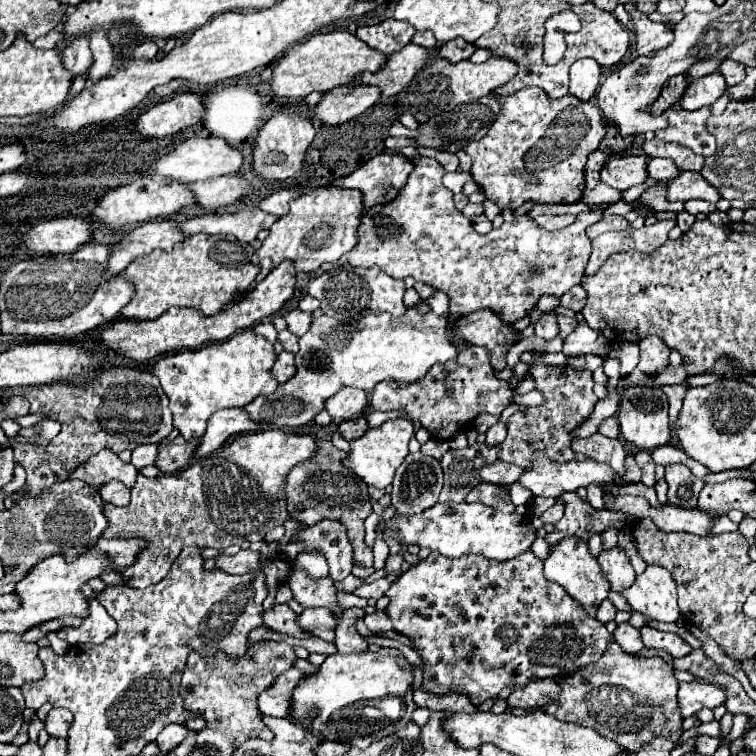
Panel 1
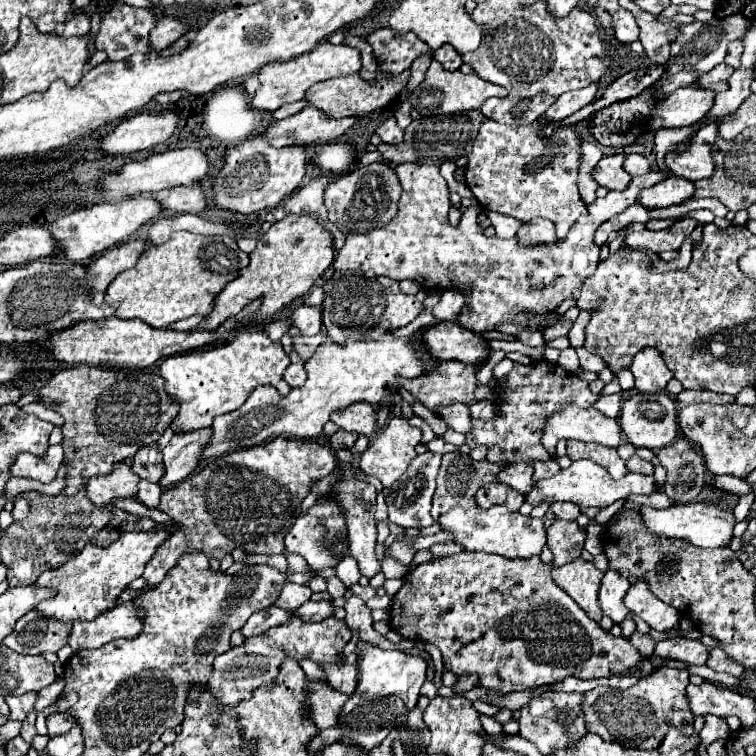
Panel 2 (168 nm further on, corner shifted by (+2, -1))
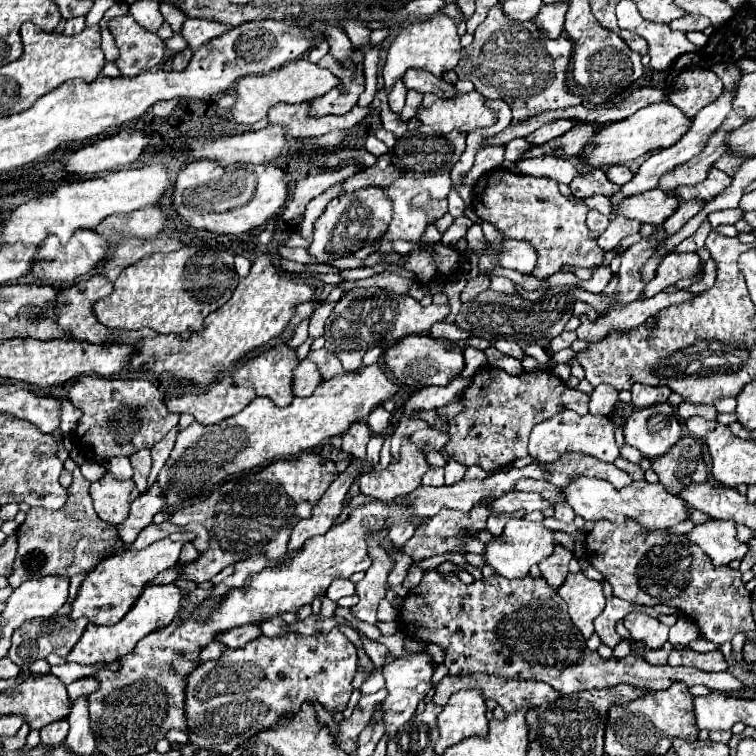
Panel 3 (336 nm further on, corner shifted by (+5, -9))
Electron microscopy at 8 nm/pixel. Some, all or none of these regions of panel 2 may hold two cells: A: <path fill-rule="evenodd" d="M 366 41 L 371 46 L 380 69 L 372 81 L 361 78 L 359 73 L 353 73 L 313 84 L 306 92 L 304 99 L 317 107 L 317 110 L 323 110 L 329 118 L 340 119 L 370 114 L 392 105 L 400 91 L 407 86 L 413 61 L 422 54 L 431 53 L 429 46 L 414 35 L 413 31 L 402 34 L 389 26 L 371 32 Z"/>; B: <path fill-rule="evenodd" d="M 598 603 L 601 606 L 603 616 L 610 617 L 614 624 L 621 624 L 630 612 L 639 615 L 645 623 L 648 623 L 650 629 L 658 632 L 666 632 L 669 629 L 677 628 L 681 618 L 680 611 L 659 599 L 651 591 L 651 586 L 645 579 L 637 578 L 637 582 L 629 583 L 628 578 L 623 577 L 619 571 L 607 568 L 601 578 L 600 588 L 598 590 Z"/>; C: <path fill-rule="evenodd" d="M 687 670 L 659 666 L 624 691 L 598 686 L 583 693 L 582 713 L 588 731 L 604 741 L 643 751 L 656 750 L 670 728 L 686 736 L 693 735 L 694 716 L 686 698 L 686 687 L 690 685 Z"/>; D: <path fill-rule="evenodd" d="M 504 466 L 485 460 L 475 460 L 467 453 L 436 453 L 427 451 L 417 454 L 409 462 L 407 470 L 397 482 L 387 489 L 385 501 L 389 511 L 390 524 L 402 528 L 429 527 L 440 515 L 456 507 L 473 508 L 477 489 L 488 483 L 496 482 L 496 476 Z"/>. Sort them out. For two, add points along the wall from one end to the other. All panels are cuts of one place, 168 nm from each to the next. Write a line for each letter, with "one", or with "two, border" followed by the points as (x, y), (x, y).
A: two, border (380, 70), (397, 73), (405, 69), (409, 70)
B: two, border (631, 585), (622, 596), (624, 605), (630, 611)
C: one
D: two, border (442, 455), (429, 512), (434, 519)

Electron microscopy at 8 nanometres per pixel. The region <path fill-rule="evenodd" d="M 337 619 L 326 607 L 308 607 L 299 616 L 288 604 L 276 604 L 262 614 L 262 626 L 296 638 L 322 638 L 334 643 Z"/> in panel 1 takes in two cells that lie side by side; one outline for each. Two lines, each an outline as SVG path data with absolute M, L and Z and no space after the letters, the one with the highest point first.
M276 604L269 610L264 610L262 614L262 626L272 630L291 635L296 638L310 638L309 633L304 633L296 625L298 615L288 606L288 604Z
M308 607L296 619L296 625L312 637L334 643L337 619L326 607Z

